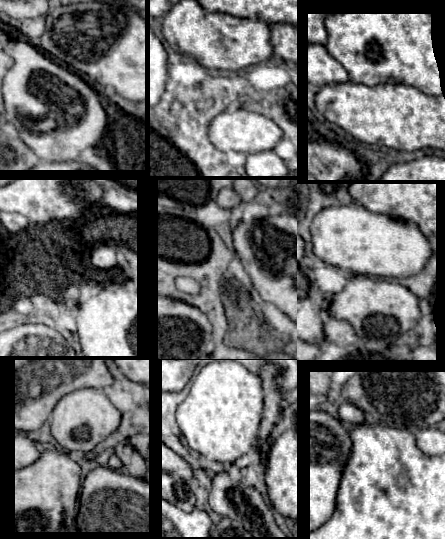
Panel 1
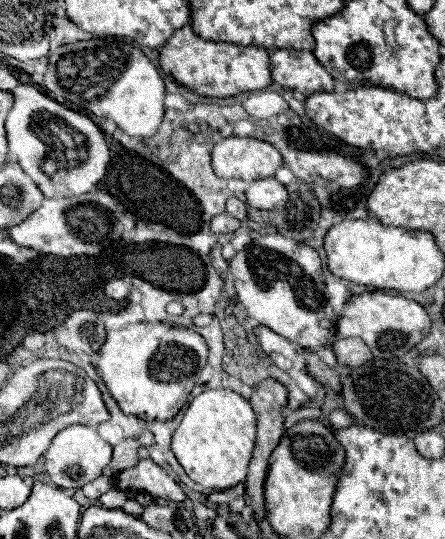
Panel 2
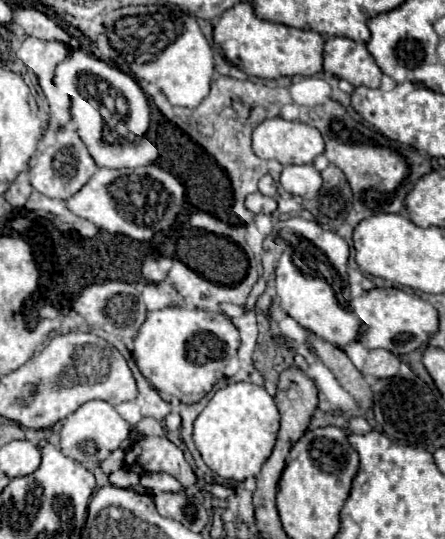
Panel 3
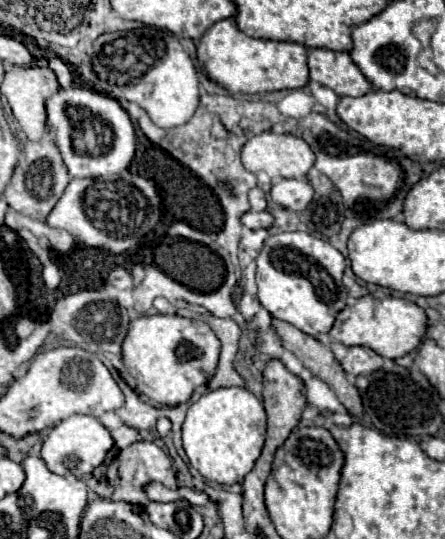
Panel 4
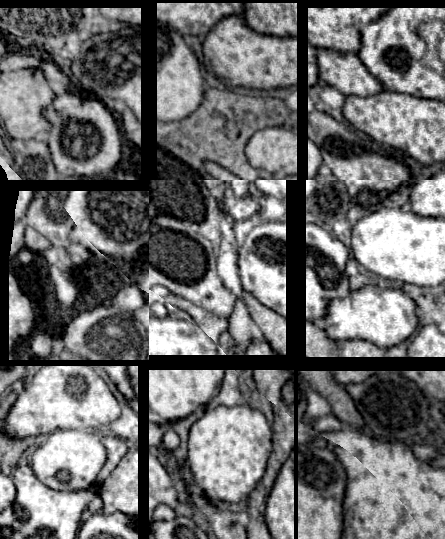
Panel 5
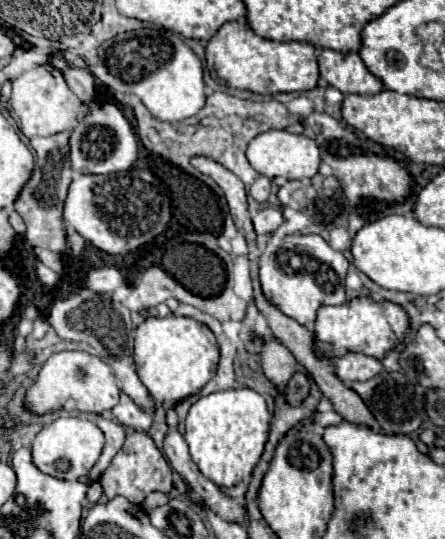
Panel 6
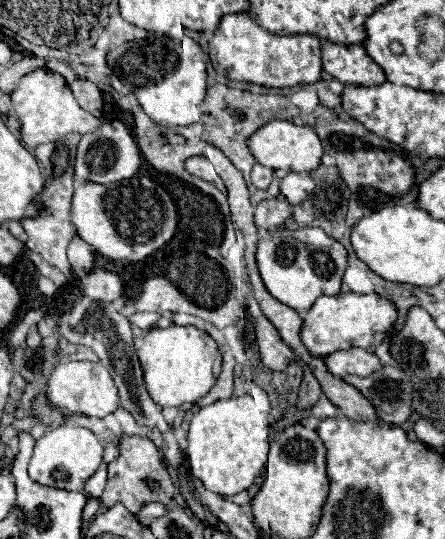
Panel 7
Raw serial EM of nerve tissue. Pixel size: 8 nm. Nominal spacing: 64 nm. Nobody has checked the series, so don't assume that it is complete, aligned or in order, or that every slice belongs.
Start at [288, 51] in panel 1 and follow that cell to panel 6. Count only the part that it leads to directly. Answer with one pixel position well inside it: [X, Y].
[344, 71]

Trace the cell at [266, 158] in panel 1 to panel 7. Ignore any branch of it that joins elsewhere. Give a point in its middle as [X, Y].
[295, 187]

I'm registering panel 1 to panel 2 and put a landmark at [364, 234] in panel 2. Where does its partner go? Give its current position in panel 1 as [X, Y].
[353, 218]

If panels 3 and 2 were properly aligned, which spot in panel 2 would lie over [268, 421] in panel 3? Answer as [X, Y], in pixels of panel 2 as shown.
[245, 426]

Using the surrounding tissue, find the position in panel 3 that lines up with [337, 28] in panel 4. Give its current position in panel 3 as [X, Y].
[359, 19]

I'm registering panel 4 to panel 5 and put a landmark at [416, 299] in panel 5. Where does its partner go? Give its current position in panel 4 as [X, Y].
[414, 309]

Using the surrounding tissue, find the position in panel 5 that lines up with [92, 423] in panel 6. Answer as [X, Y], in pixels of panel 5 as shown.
[89, 436]

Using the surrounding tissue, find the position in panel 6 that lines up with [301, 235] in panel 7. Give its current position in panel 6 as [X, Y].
[303, 243]

